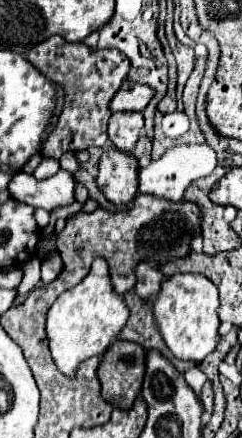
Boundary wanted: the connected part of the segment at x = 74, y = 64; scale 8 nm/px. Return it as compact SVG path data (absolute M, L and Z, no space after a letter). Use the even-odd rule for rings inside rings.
M51 36L31 48L27 52L27 60L31 60L39 72L53 74L51 78L55 82L63 82L63 88L67 88L67 106L63 108L55 134L51 134L51 140L47 140L47 146L43 146L43 154L59 160L63 152L103 146L107 142L107 120L111 116L109 102L129 72L127 56L123 56L119 50L87 48L83 42L71 44L61 36Z

